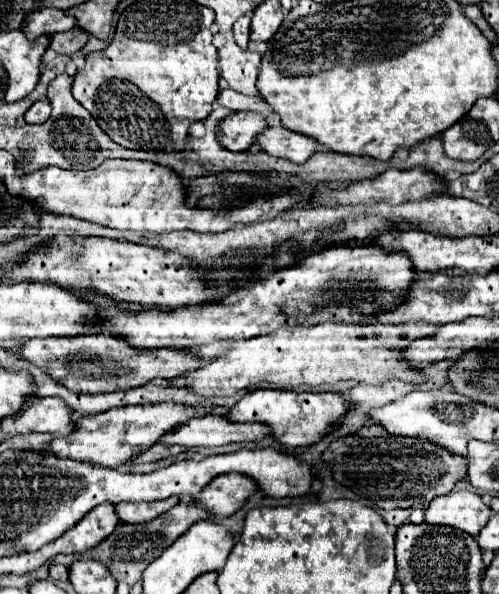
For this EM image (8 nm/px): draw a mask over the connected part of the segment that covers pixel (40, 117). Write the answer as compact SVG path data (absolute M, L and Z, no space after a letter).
M39 100L35 102L29 110L27 110L27 116L25 116L25 122L29 124L43 124L51 114L51 104L49 100Z

